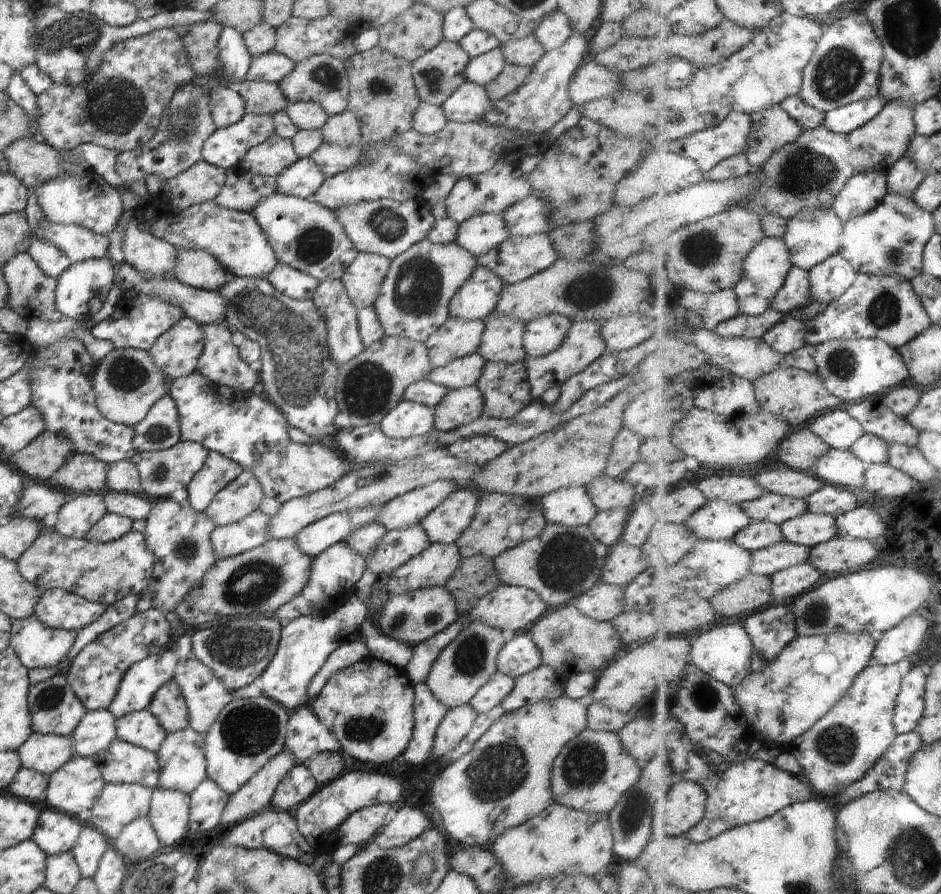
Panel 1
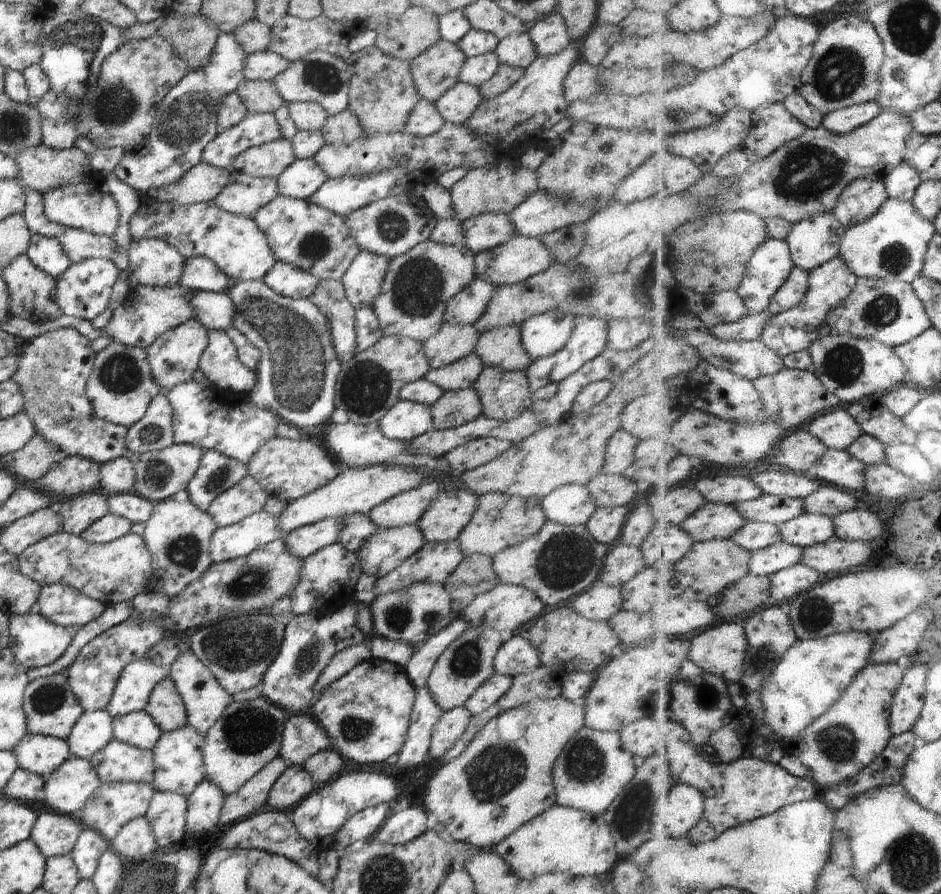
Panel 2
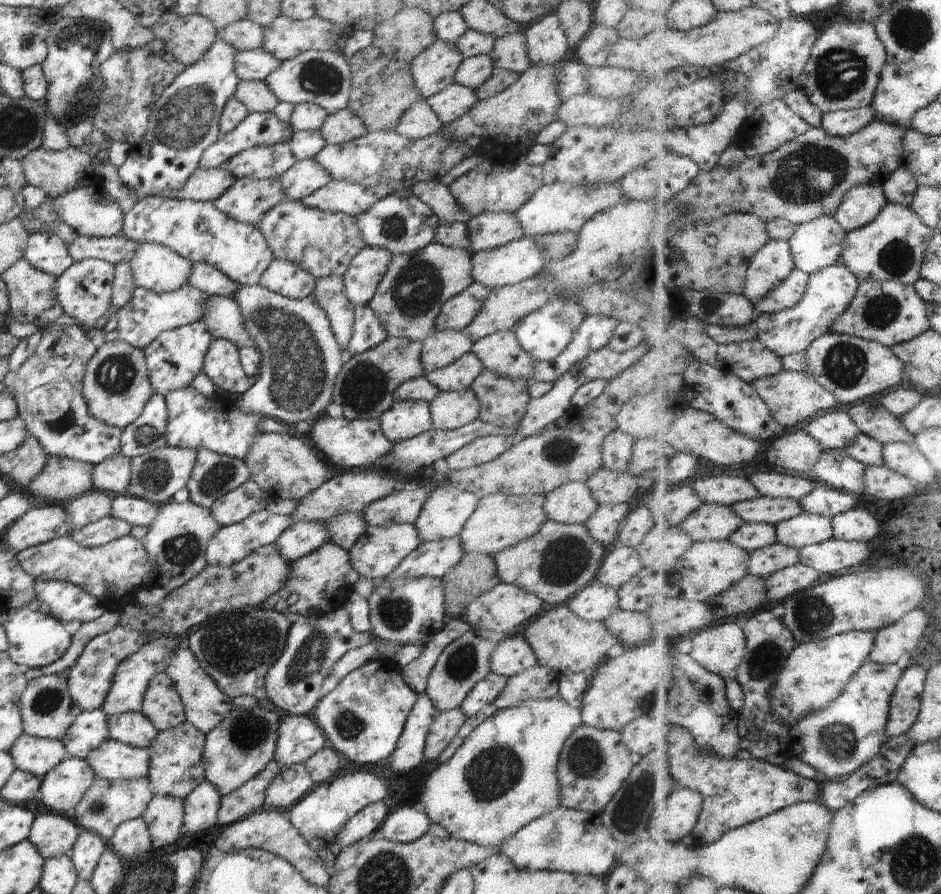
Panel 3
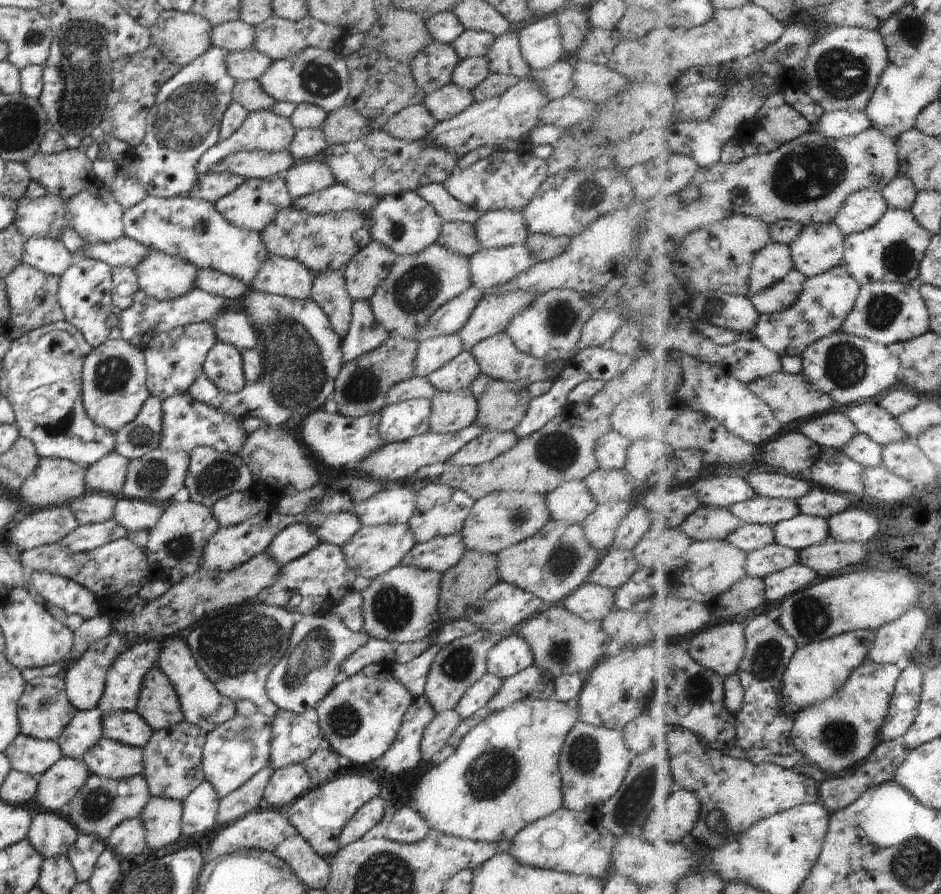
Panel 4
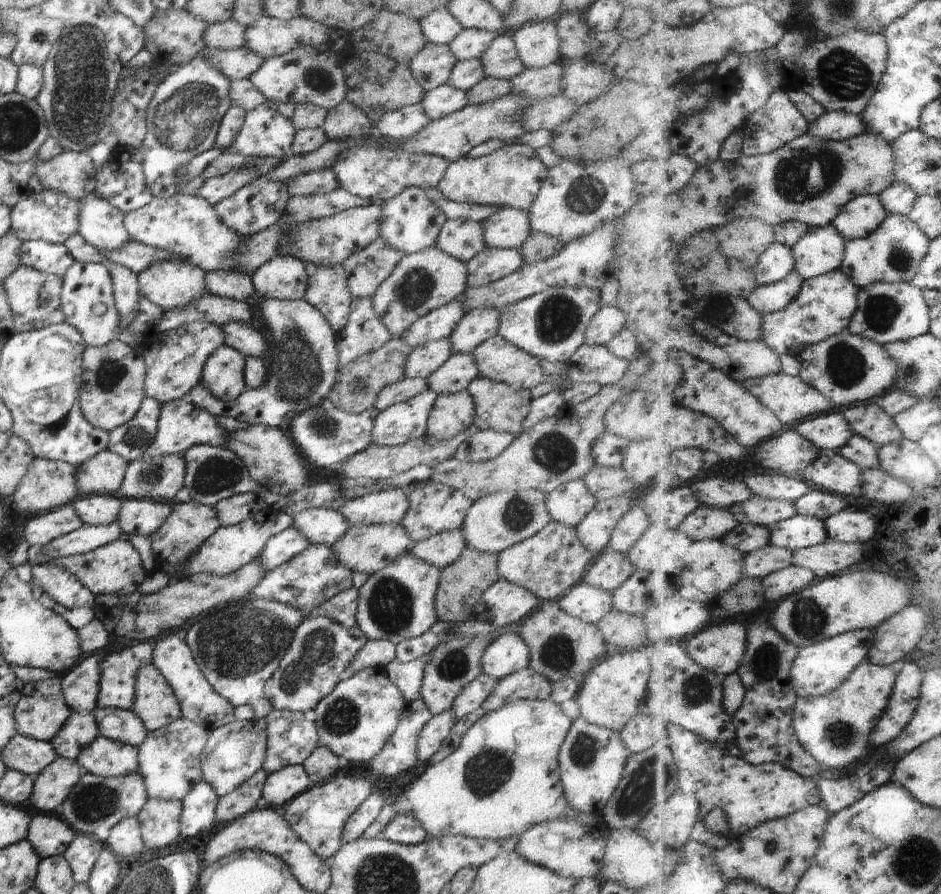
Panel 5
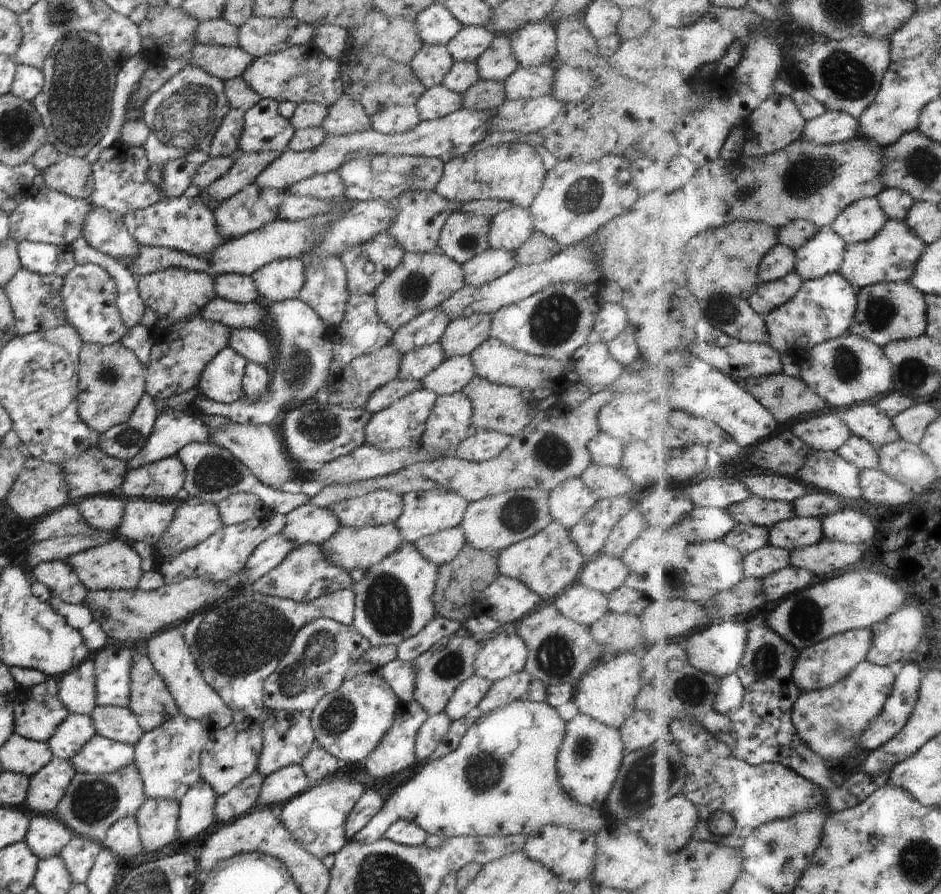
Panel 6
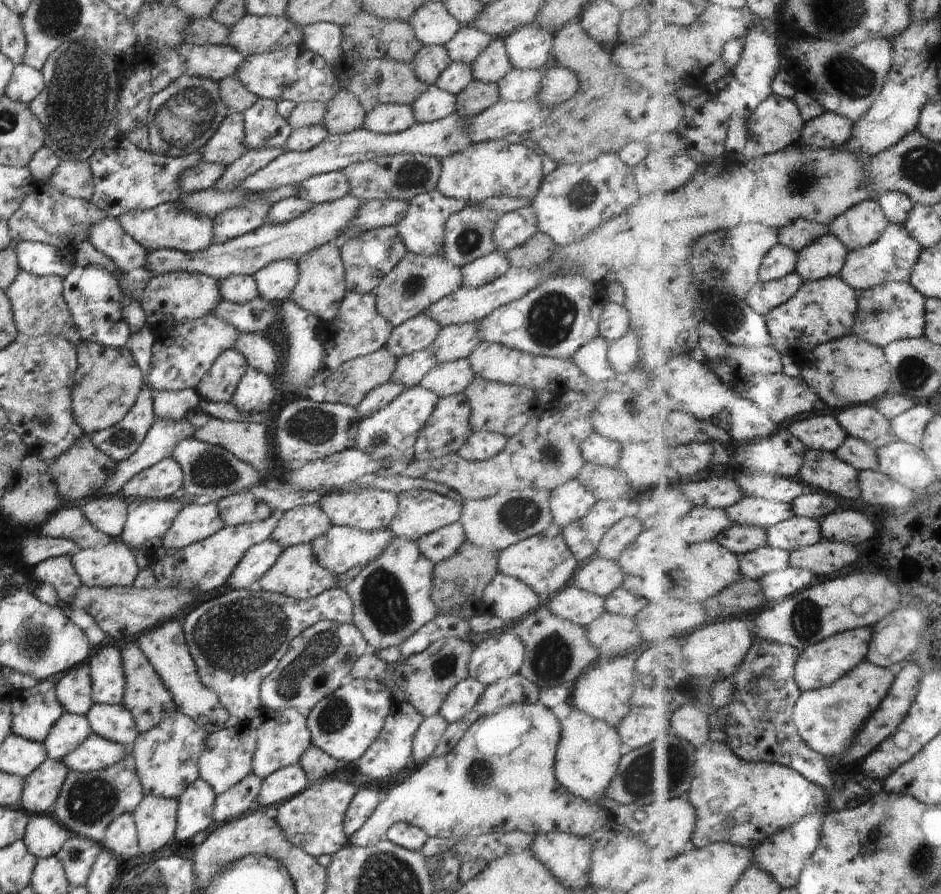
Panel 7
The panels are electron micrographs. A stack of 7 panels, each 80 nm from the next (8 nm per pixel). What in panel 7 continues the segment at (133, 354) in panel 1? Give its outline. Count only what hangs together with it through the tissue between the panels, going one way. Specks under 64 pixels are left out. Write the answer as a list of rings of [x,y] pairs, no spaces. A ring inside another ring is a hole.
[[[81,340],[75,349],[78,366],[71,388],[73,420],[84,434],[90,435],[114,426],[126,416],[143,387],[146,374],[140,370],[127,346],[115,349]]]

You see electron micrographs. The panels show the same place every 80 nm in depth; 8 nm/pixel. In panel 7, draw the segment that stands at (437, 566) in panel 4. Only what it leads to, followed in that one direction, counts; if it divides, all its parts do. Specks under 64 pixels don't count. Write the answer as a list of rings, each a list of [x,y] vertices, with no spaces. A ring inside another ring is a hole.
[[[459,522],[439,528],[417,540],[420,552],[433,563],[448,560],[466,541],[466,533]]]

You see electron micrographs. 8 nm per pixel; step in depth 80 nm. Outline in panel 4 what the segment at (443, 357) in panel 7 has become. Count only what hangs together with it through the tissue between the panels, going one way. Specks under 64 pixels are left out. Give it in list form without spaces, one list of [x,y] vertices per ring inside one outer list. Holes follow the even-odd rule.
[[[523,290],[502,296],[486,295],[456,333],[461,338],[464,350],[472,349],[488,337],[504,333],[513,316],[528,307],[537,296]]]

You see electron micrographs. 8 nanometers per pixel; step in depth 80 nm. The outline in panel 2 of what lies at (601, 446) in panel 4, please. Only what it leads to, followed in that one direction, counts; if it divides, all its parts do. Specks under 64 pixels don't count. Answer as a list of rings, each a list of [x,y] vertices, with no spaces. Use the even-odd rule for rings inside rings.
[[[620,428],[608,439],[602,474],[624,475],[633,468],[634,451],[639,438]]]

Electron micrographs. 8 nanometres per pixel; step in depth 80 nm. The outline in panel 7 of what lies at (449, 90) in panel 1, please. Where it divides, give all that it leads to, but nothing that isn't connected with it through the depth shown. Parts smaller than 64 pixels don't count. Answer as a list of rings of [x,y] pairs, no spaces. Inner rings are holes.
[[[423,45],[415,54],[411,65],[416,76],[427,85],[434,85],[435,80],[450,66],[451,58],[444,46]]]

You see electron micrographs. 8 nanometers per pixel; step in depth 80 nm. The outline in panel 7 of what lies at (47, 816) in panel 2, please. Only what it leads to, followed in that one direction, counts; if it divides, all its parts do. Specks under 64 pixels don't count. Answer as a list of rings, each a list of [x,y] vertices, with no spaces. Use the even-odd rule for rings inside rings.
[[[51,814],[29,816],[23,838],[28,852],[37,859],[54,857],[75,833],[62,826]]]

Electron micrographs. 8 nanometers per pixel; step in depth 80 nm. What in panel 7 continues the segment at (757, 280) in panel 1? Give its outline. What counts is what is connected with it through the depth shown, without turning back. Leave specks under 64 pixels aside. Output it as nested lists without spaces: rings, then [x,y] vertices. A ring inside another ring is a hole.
[[[781,242],[766,255],[761,266],[761,280],[775,281],[797,272],[800,255],[797,249],[790,248]]]

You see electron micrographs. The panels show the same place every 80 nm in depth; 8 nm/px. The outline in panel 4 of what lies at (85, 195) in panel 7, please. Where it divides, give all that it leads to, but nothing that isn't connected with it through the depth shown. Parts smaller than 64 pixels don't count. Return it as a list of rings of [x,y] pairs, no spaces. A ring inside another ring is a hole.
[[[68,148],[51,155],[38,152],[33,154],[25,164],[32,181],[41,184],[46,189],[46,193],[58,195],[65,201],[76,196],[78,193],[84,192],[84,190],[93,190],[104,186],[95,175],[93,162],[86,157],[83,148]]]

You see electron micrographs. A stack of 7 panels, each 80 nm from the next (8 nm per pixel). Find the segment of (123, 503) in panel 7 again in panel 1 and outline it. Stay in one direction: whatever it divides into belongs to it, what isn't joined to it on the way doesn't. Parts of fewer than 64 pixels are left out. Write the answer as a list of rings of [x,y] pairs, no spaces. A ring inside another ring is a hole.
[[[102,492],[72,495],[58,510],[56,524],[51,529],[62,536],[84,539],[106,513]]]

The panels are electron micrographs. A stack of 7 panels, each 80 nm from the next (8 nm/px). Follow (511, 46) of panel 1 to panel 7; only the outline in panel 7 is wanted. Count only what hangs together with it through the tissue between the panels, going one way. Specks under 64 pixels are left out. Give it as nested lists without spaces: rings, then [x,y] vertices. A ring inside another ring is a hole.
[[[493,38],[488,48],[470,65],[474,79],[483,83],[497,83],[513,69],[503,40]]]

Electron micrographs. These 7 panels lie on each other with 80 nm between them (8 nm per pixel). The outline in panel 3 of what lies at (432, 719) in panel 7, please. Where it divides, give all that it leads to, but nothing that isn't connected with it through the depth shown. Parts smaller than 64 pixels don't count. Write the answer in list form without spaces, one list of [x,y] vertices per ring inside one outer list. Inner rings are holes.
[[[460,707],[442,711],[430,725],[423,750],[424,760],[436,760],[450,744],[467,716]]]

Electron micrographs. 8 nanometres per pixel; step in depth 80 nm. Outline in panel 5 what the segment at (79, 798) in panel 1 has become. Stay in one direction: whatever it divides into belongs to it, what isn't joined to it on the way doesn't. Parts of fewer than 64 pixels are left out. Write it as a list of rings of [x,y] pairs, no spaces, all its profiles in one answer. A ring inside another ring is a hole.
[[[58,757],[34,777],[30,802],[42,813],[57,814],[57,808],[70,794],[83,771],[74,759]]]

